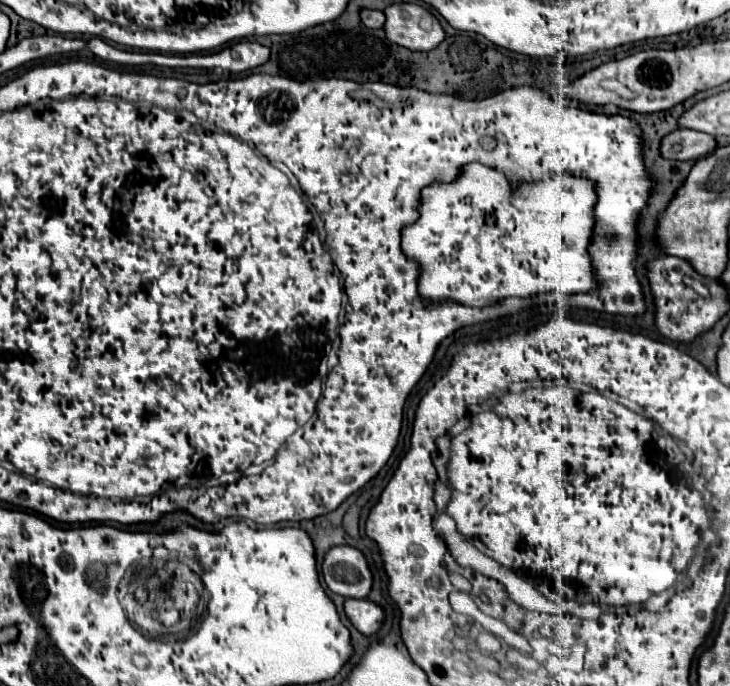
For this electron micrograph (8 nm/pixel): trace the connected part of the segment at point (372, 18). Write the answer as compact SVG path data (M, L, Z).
M363 9L363 11L359 13L359 17L361 17L361 23L363 23L365 27L369 27L369 29L381 29L383 23L385 23L383 13L381 13L381 11L373 11L373 9Z

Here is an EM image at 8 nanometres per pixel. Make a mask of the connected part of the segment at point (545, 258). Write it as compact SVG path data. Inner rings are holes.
M469 165L469 169L465 169L465 173L461 173L461 177L457 177L457 181L453 185L431 185L429 189L425 189L423 199L421 199L421 209L419 209L419 219L403 229L403 251L407 257L417 259L417 263L421 265L421 277L419 277L419 293L425 299L453 299L453 301L461 301L463 305L473 305L473 307L485 307L485 305L493 305L503 297L531 297L535 293L543 293L543 291L559 291L559 293L587 293L587 289L595 287L593 281L593 265L587 253L589 247L589 239L593 237L593 205L595 205L595 191L593 191L593 183L589 179L581 179L581 177L549 177L545 181L537 181L537 185L519 185L515 191L509 189L509 183L505 181L505 177L501 177L501 173L493 171L493 169L485 169L485 165Z

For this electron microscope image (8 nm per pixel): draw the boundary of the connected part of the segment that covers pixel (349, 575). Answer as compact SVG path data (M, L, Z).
M351 545L331 547L323 557L321 573L327 587L341 597L363 599L371 591L373 577L365 557Z

